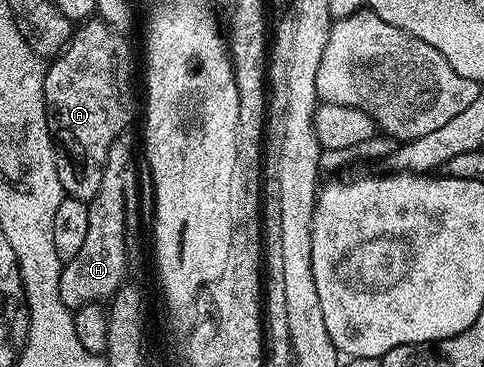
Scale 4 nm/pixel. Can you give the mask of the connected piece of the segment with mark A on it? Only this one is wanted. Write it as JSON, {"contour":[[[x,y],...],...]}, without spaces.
{"contour":[[[99,17],[86,19],[73,30],[70,41],[64,47],[64,50],[47,64],[44,73],[44,108],[48,118],[48,131],[53,137],[56,149],[58,181],[62,181],[62,189],[69,199],[91,201],[94,193],[98,193],[98,185],[102,185],[102,173],[106,169],[106,153],[113,141],[121,134],[120,123],[128,123],[132,119],[132,51],[128,48],[126,40],[128,39],[123,34],[116,32]]]}

